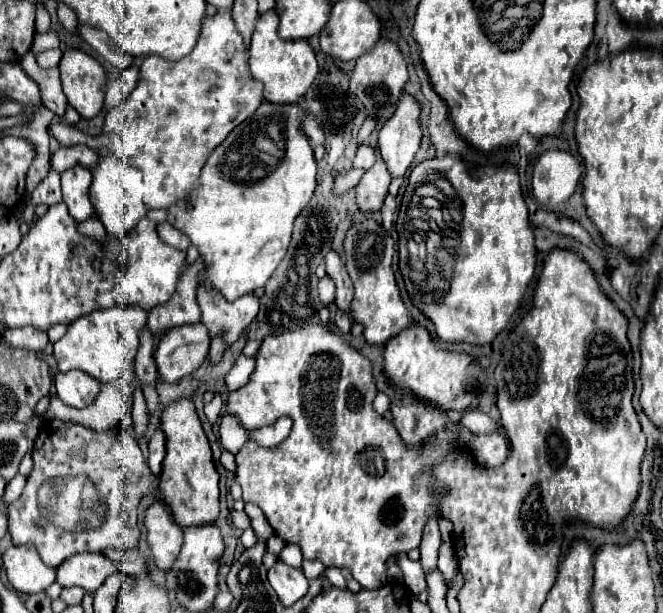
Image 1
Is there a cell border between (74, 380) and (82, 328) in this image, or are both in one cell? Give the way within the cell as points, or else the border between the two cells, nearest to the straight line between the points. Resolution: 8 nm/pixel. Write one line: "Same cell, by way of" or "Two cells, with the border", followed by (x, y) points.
Two cells, with the border (56, 369), (61, 370), (62, 372), (79, 370), (83, 373), (86, 373), (87, 375), (90, 375), (93, 379), (96, 379), (100, 384), (102, 384)

